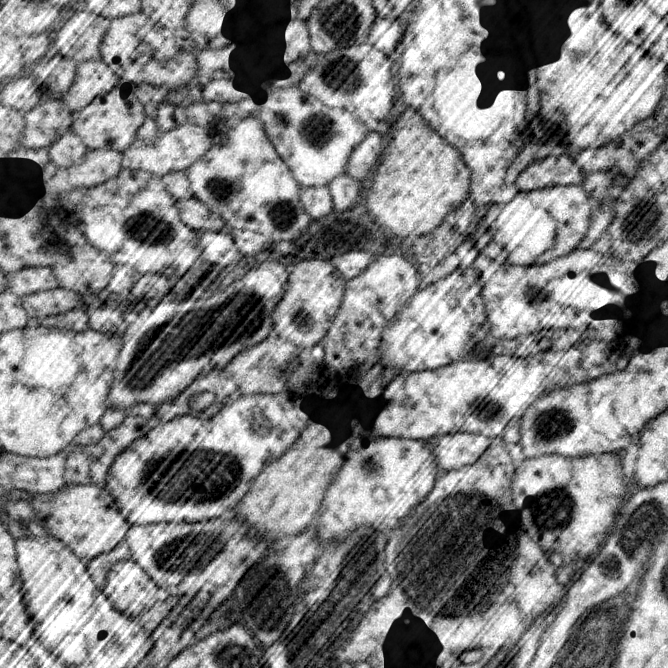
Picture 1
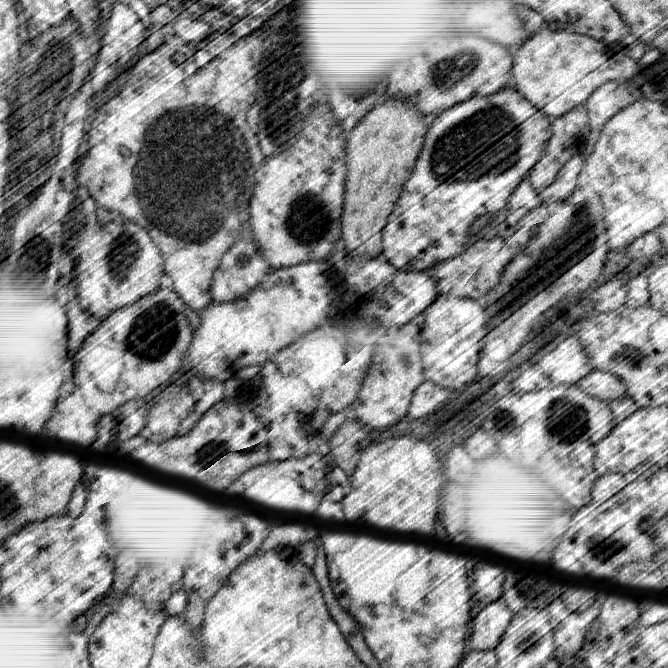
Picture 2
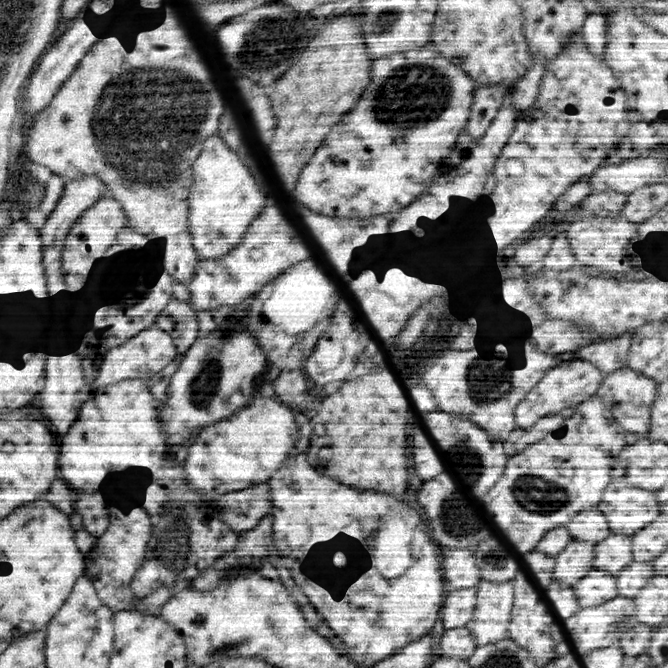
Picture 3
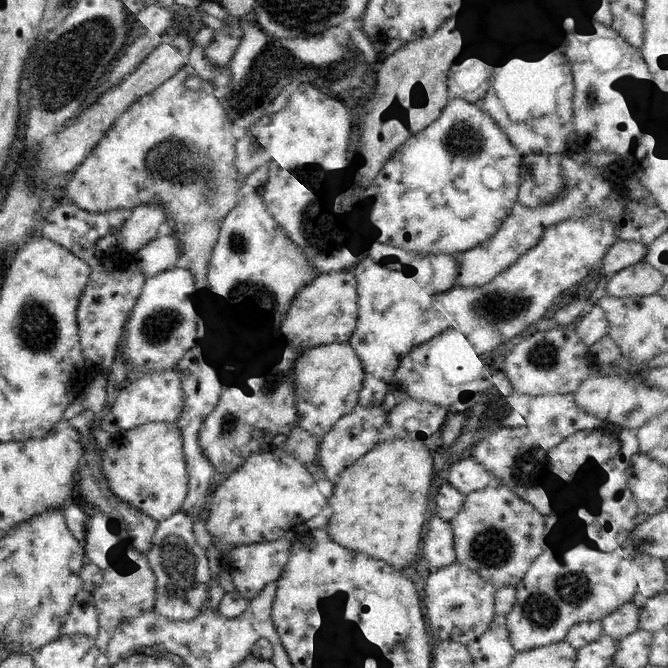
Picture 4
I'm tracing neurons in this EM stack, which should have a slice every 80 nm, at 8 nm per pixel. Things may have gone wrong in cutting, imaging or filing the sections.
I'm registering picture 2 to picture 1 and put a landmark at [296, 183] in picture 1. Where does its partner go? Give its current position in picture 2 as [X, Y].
[504, 457]

